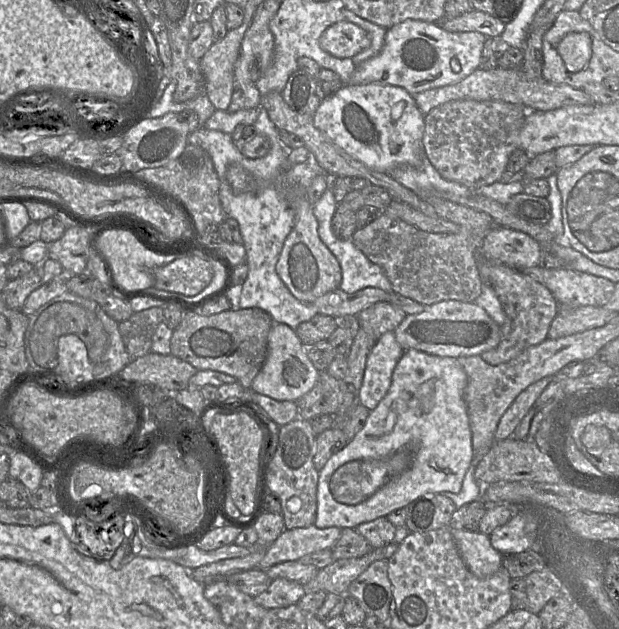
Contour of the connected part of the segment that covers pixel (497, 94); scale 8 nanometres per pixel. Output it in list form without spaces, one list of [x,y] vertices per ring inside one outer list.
[[[496,67],[492,70],[478,68],[460,82],[417,93],[413,98],[422,114],[427,114],[435,107],[454,100],[503,101],[523,105],[531,111],[549,111],[569,105],[594,103],[582,89],[576,89],[567,84],[552,84],[543,77],[527,79],[520,67],[512,69]]]

